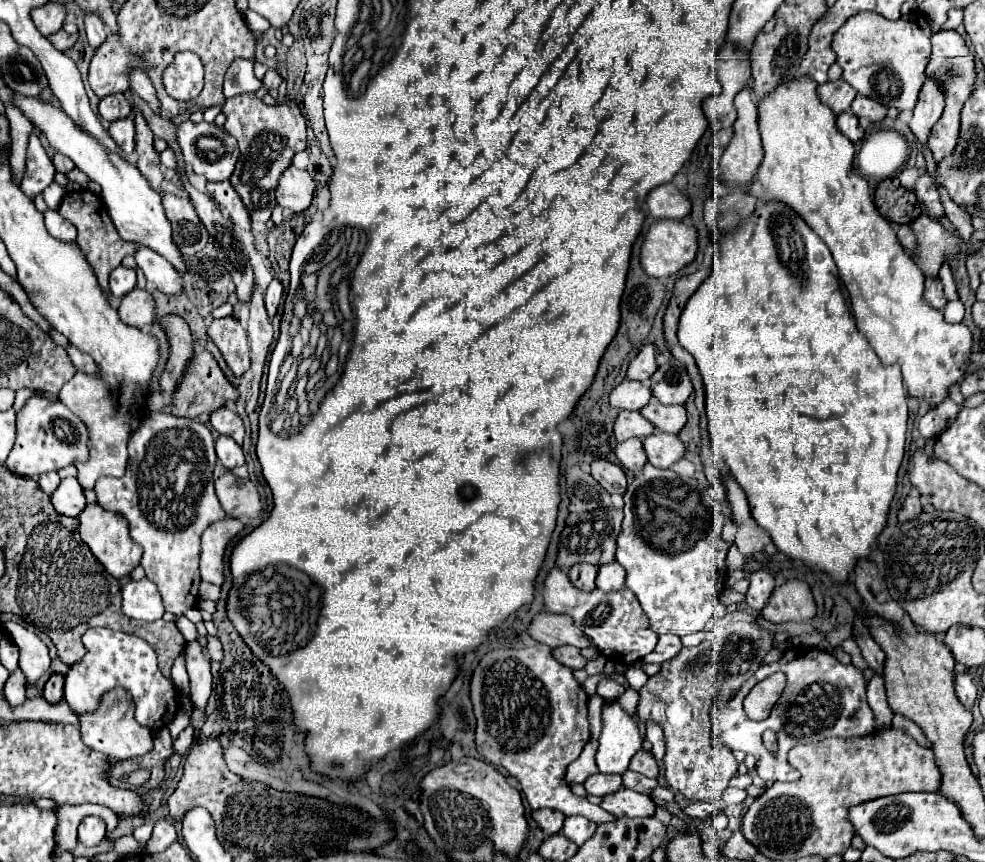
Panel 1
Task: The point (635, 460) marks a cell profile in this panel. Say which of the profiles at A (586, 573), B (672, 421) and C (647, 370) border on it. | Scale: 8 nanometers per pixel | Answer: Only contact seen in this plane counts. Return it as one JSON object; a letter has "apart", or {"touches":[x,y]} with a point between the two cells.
{"A":"apart","B":"apart","C":"apart"}

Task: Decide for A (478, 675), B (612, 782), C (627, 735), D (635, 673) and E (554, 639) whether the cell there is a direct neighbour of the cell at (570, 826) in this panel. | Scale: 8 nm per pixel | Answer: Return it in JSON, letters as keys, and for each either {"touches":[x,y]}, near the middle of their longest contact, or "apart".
{"A":{"touches":[584,816]},"B":"apart","C":"apart","D":"apart","E":"apart"}

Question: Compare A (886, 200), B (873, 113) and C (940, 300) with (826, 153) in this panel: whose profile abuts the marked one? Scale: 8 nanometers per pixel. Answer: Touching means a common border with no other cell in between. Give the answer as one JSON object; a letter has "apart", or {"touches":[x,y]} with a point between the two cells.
{"A":{"touches":[879,212]},"B":"apart","C":{"touches":[925,300]}}

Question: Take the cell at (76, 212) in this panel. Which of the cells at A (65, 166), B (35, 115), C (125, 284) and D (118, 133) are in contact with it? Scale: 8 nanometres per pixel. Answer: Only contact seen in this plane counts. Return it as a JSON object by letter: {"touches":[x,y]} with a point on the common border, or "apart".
{"A":"apart","B":{"touches":[113,224]},"C":{"touches":[108,281]},"D":"apart"}

